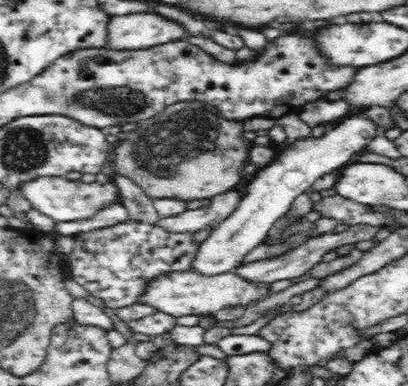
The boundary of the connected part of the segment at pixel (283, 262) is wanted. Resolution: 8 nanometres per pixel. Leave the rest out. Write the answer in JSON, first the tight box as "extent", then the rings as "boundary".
{"extent":[234,225,374,282],"boundary":[[[354,225],[350,226],[347,230],[339,233],[326,233],[320,234],[315,237],[308,237],[299,246],[292,248],[291,250],[284,252],[275,257],[266,258],[265,260],[257,260],[254,262],[241,264],[234,269],[234,272],[238,272],[240,276],[248,278],[254,282],[272,282],[282,281],[282,279],[292,280],[296,277],[302,277],[304,273],[307,273],[321,261],[321,257],[328,253],[328,251],[335,250],[337,247],[342,247],[343,245],[354,244],[358,241],[364,241],[366,239],[371,239],[374,234],[374,229],[368,225]]]}

